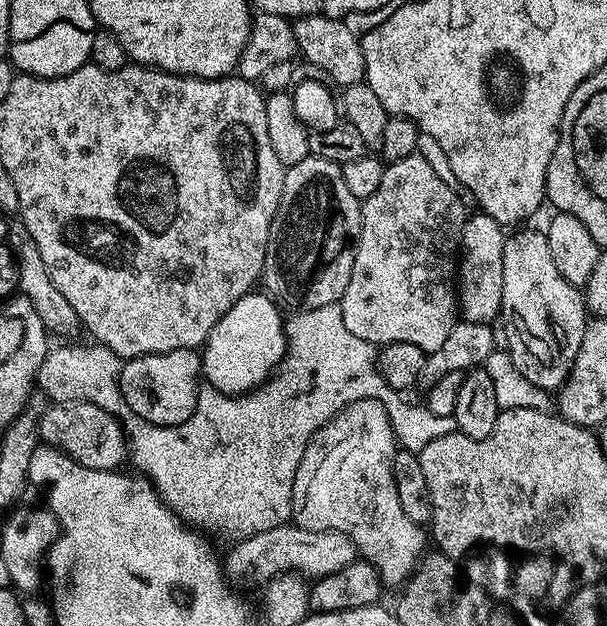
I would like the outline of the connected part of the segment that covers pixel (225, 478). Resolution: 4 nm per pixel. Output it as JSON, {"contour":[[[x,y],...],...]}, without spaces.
{"contour":[[[339,303],[330,306],[318,306],[314,310],[306,310],[305,312],[297,311],[295,314],[287,317],[284,325],[284,335],[288,338],[288,350],[283,360],[280,362],[279,368],[275,369],[274,375],[265,380],[259,388],[252,389],[251,392],[243,396],[227,396],[225,392],[220,392],[211,386],[201,387],[198,398],[196,399],[196,409],[194,414],[190,414],[190,418],[186,418],[186,422],[175,424],[174,426],[158,426],[151,424],[142,419],[138,414],[134,414],[130,410],[130,406],[126,406],[126,398],[122,398],[122,390],[120,389],[120,365],[122,357],[114,350],[110,350],[105,344],[89,343],[89,348],[71,348],[71,343],[64,342],[61,348],[56,346],[49,347],[46,358],[42,358],[42,370],[38,370],[36,375],[36,383],[39,391],[44,391],[49,401],[65,404],[66,402],[74,402],[75,400],[85,400],[94,406],[98,406],[102,410],[106,410],[112,416],[115,416],[124,426],[126,433],[126,444],[130,449],[130,460],[137,464],[139,471],[147,476],[156,488],[156,493],[160,495],[160,499],[164,501],[166,507],[175,516],[179,516],[185,524],[197,529],[203,530],[205,533],[213,534],[217,532],[220,536],[229,536],[229,541],[244,540],[247,536],[254,534],[262,534],[262,530],[274,530],[274,526],[282,526],[289,523],[292,519],[292,491],[294,490],[294,474],[298,474],[298,466],[302,462],[302,454],[306,450],[306,446],[312,441],[312,436],[322,425],[330,422],[330,418],[334,418],[346,406],[350,406],[359,400],[377,400],[382,402],[382,406],[386,406],[388,417],[390,418],[390,426],[395,434],[397,441],[402,445],[403,451],[419,453],[422,446],[426,446],[426,442],[434,442],[434,438],[442,438],[442,434],[446,430],[445,421],[438,414],[430,414],[427,406],[420,408],[416,404],[411,404],[401,393],[395,392],[388,383],[382,378],[378,367],[378,348],[377,345],[366,342],[362,338],[358,338],[355,334],[350,334],[350,330],[346,330],[346,322],[342,322],[342,310]]]}

